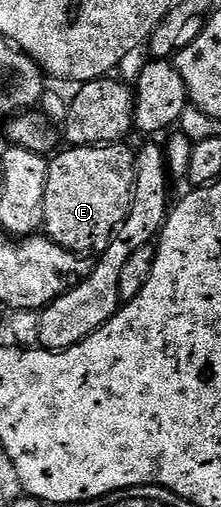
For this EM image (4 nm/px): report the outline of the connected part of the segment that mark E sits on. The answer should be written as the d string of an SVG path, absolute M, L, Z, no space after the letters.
M119 142L92 144L88 148L70 146L67 152L59 151L49 161L42 228L52 242L79 254L101 254L107 248L126 220L134 193L135 149L128 145Z

